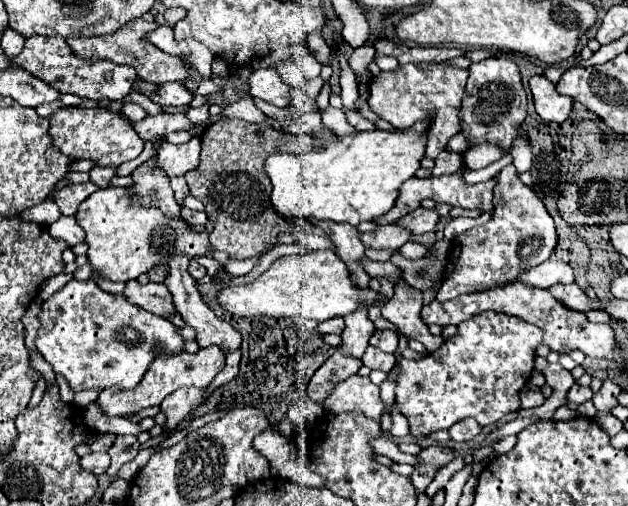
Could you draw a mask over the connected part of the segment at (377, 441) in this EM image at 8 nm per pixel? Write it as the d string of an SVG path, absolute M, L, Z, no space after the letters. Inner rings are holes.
M386 436L372 438L370 440L370 445L375 453L387 456L393 462L405 463L412 466L418 464L416 456L401 452L398 446Z

